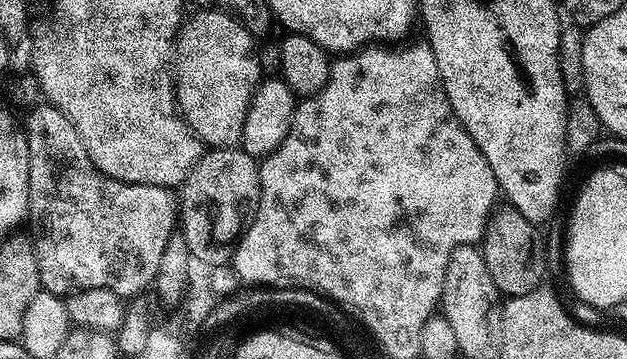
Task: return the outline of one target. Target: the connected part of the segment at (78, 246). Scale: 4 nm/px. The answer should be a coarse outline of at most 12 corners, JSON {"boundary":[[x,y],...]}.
{"boundary":[[53,104],[24,118],[41,289],[158,277],[180,206],[92,164]]}

